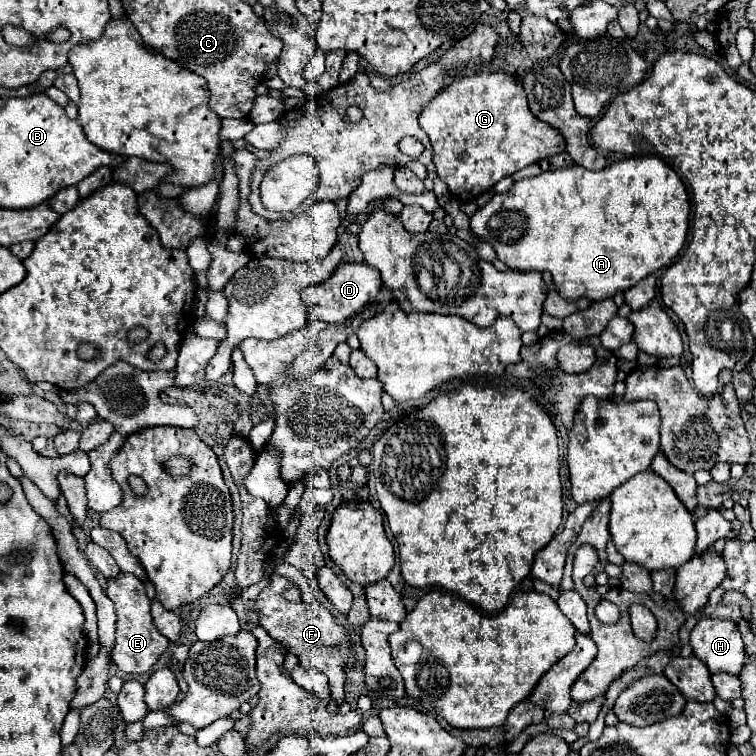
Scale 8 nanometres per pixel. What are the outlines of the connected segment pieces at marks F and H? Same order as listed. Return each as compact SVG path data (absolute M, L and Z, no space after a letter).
M278 574L270 576L270 584L258 594L254 610L258 614L258 624L274 638L274 640L282 640L286 646L286 650L294 652L300 662L308 668L320 670L322 674L328 676L330 680L330 690L332 690L332 698L342 704L344 702L344 666L346 662L354 656L352 648L350 648L350 640L348 640L348 632L334 620L334 616L330 614L328 608L324 608L322 604L314 602L286 602L286 598L282 598L282 592L286 590L286 586L290 586L292 582L288 578L282 578Z
M700 618L690 632L694 656L700 658L708 670L740 674L744 666L744 642L738 624L732 620Z

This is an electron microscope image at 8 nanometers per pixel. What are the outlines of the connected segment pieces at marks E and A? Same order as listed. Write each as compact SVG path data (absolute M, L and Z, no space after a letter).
M118 574L114 578L108 580L108 588L106 588L106 596L114 602L116 606L116 644L112 650L112 660L116 664L116 668L124 674L142 674L146 670L150 670L156 660L160 658L160 654L168 648L168 640L158 634L158 630L152 624L152 616L150 616L150 600L146 596L144 584L138 578L132 578L130 574Z
M632 156L626 158L622 162L616 162L600 172L592 172L586 170L578 164L572 164L568 168L558 168L552 172L542 172L540 176L534 178L524 178L520 182L514 182L512 188L504 194L496 194L492 196L490 202L486 202L482 208L478 208L472 216L470 216L470 232L474 236L478 236L480 240L488 242L494 250L500 262L504 262L508 268L512 270L538 270L538 272L550 272L554 278L554 284L560 292L562 298L566 300L576 300L580 296L586 296L590 300L602 300L602 298L610 298L616 292L624 292L630 286L634 286L636 282L640 282L642 278L646 278L648 274L668 268L672 264L672 256L676 258L678 252L682 250L684 242L686 242L686 232L688 232L688 214L690 214L690 202L688 202L688 194L686 188L682 184L682 180L678 178L678 174L658 156Z

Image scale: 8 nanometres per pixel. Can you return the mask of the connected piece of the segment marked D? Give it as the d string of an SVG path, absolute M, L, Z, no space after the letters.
M340 264L332 278L328 278L326 282L306 288L302 292L304 304L310 310L312 316L316 316L318 320L326 322L326 324L342 324L344 320L348 320L350 316L354 316L356 312L360 312L380 290L382 280L378 270L366 266L366 264Z

